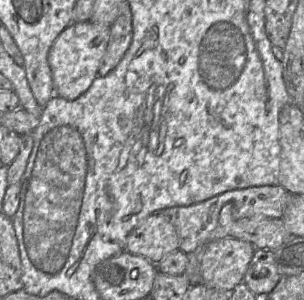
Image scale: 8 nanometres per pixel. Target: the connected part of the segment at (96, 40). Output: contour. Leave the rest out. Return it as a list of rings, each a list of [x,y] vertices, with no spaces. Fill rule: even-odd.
[[[91,21],[71,23],[59,34],[48,53],[54,95],[66,100],[75,100],[89,89],[98,76],[109,39],[110,26],[95,24]]]

